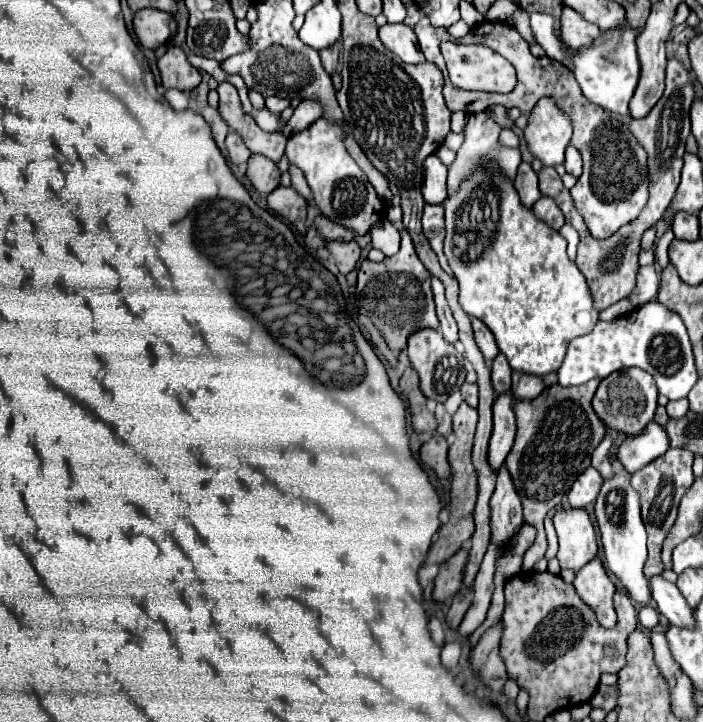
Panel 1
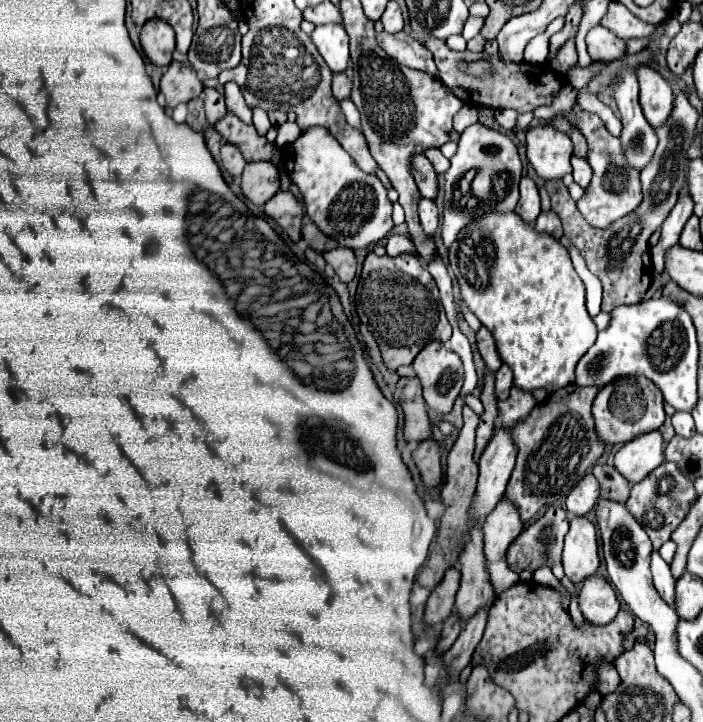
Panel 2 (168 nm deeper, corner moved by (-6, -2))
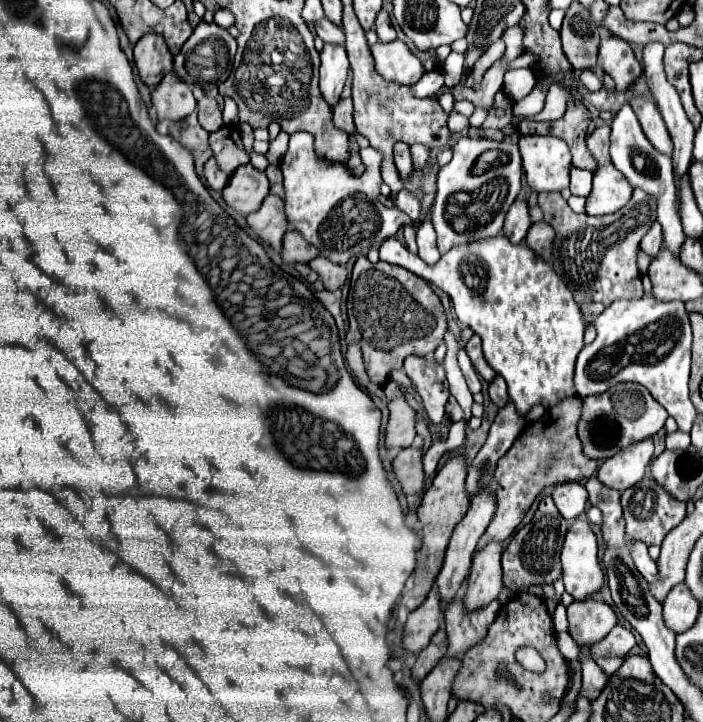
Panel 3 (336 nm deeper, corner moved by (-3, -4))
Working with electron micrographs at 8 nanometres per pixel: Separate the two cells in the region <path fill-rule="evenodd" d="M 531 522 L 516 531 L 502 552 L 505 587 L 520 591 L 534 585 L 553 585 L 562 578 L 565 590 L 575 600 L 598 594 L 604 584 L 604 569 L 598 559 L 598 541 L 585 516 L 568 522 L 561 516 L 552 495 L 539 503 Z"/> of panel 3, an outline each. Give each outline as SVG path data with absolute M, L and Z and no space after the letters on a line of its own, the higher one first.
M552 495L545 496L539 503L531 522L516 531L502 552L502 572L505 587L520 591L534 585L553 585L562 578L560 552L568 532L570 522L561 516Z
M585 516L570 522L568 532L560 552L560 562L562 565L562 581L565 590L573 596L575 600L583 600L588 596L598 594L604 584L604 569L598 559L598 541L591 530L591 524Z

